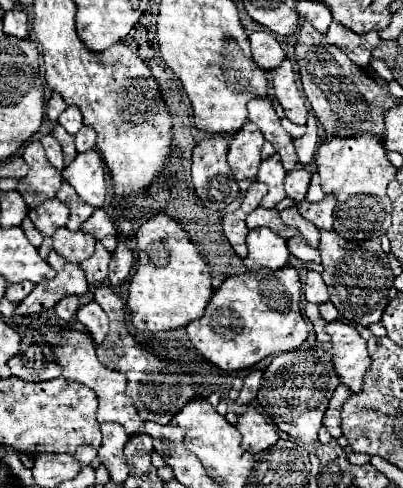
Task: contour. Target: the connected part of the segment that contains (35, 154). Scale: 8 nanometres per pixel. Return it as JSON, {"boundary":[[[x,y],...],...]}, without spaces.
{"boundary":[[[39,140],[29,142],[21,156],[27,162],[29,172],[25,178],[19,180],[17,192],[21,192],[27,208],[33,210],[37,208],[37,204],[43,204],[45,200],[55,198],[63,180],[61,180],[61,172],[49,164]]]}

